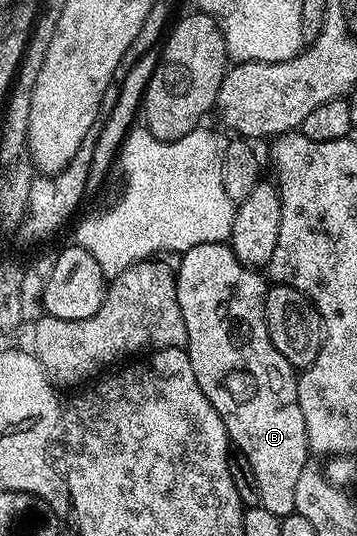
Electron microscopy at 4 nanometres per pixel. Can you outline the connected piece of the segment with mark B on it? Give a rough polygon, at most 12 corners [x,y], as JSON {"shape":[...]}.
{"shape":[[226,242],[176,266],[185,349],[261,506],[311,453],[267,279]]}

